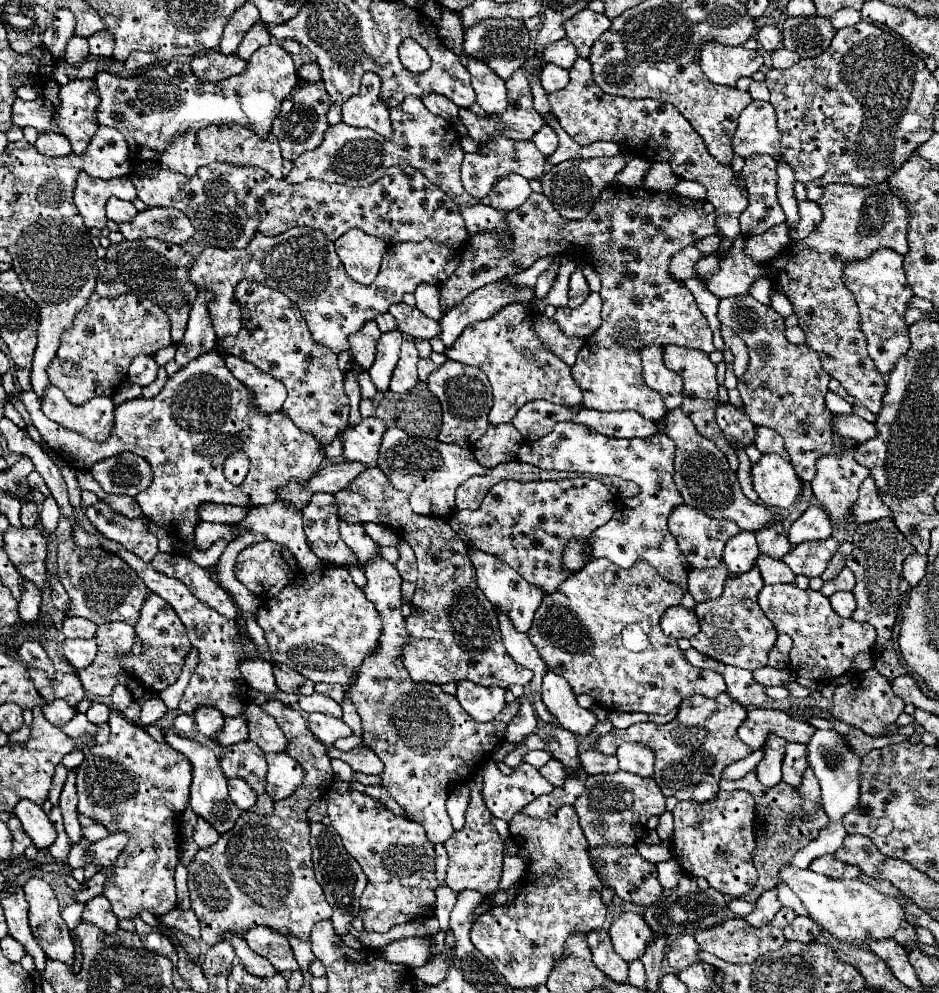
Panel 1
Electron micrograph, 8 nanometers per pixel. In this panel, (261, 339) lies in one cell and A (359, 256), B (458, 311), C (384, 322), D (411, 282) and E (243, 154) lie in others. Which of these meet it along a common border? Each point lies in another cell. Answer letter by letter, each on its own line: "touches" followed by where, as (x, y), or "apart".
A: apart
B: apart
C: apart
D: touches (288, 299)
E: apart

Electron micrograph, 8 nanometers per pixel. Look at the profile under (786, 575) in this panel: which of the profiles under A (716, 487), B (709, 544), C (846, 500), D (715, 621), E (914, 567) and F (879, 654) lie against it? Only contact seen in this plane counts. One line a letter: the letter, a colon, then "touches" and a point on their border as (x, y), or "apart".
A: apart
B: apart
C: apart
D: touches (760, 573)
E: apart
F: apart

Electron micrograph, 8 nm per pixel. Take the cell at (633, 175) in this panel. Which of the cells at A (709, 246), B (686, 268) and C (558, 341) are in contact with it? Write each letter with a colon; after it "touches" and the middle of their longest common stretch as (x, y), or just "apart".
A: apart
B: apart
C: touches (627, 185)

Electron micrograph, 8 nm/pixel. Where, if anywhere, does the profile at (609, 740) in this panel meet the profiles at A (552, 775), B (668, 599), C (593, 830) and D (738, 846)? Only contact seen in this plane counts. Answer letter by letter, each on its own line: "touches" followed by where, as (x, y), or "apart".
A: apart
B: touches (702, 695)
C: touches (659, 788)
D: touches (699, 801)

